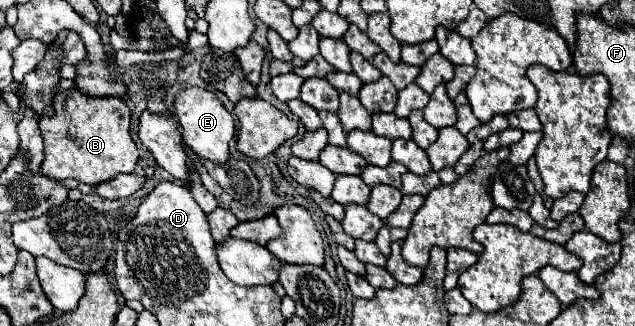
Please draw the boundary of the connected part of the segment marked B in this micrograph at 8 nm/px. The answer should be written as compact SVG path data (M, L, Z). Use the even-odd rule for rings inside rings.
M67 90L63 104L53 100L55 114L39 120L45 142L41 174L53 180L75 178L83 184L103 184L117 174L131 174L137 166L139 150L129 136L129 108L121 98L91 98L79 90Z

